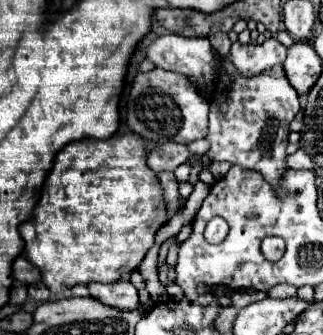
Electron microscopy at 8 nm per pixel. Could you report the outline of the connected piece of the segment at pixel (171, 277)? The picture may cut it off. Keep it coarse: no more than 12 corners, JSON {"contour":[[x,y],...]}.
{"contour":[[167,262],[159,266],[163,286],[175,282],[175,268]]}

